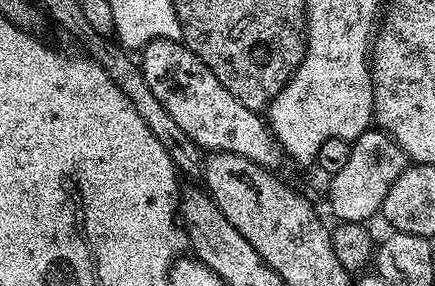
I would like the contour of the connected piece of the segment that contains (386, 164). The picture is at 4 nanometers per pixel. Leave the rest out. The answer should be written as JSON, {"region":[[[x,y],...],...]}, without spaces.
{"region":[[[378,127],[366,129],[352,144],[349,163],[345,163],[341,171],[330,174],[331,186],[327,189],[327,201],[331,204],[334,220],[370,222],[370,217],[382,210],[385,195],[389,195],[389,187],[397,183],[397,175],[401,175],[408,164],[408,154],[403,152],[403,146],[396,138]]]}

